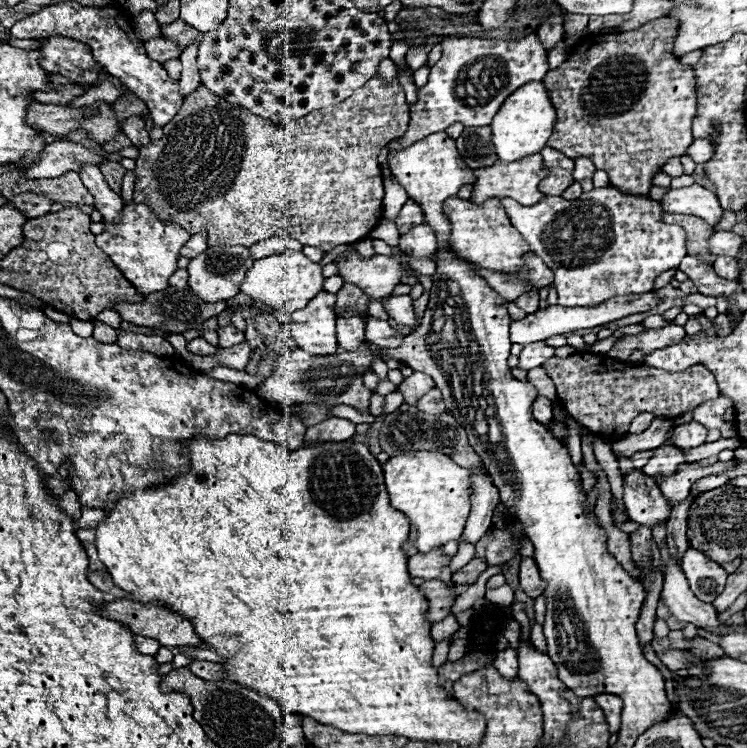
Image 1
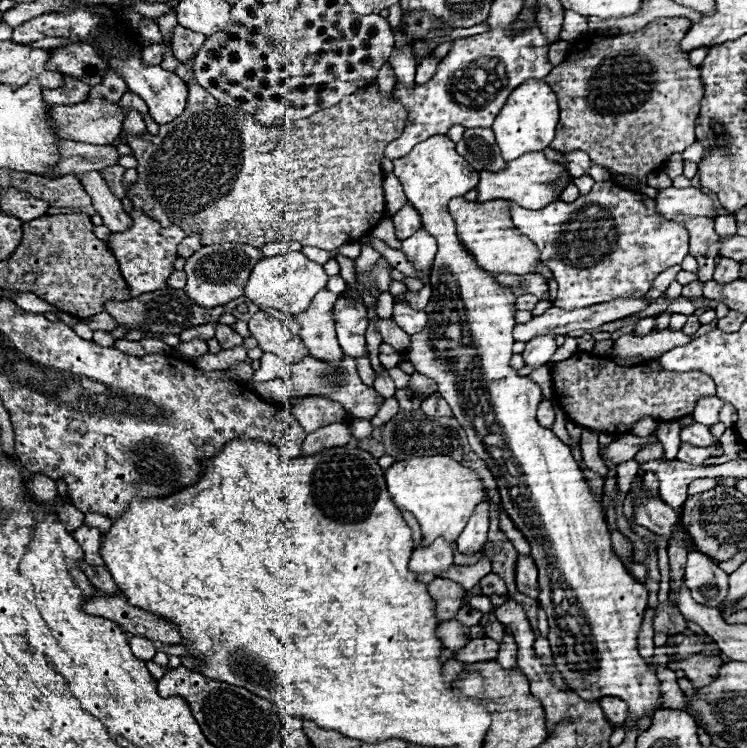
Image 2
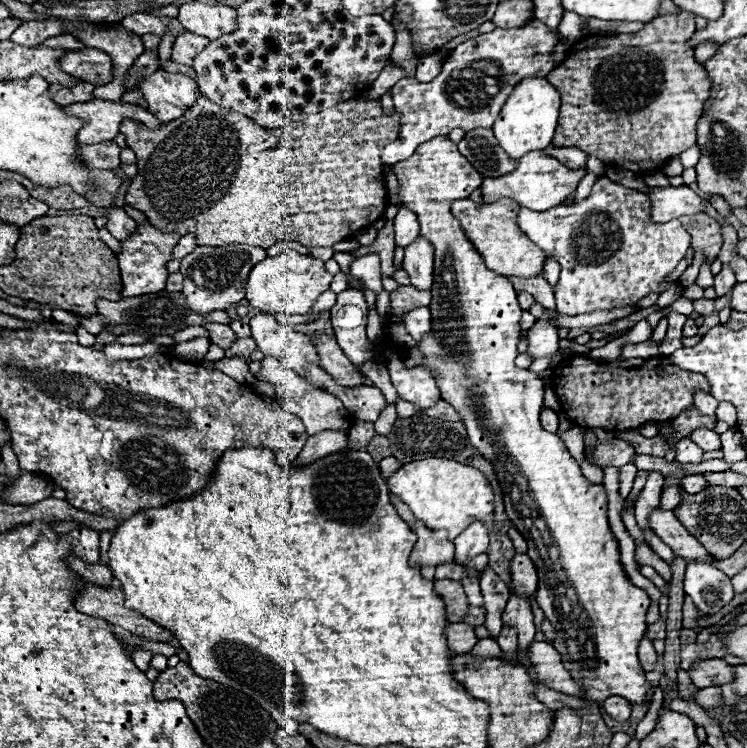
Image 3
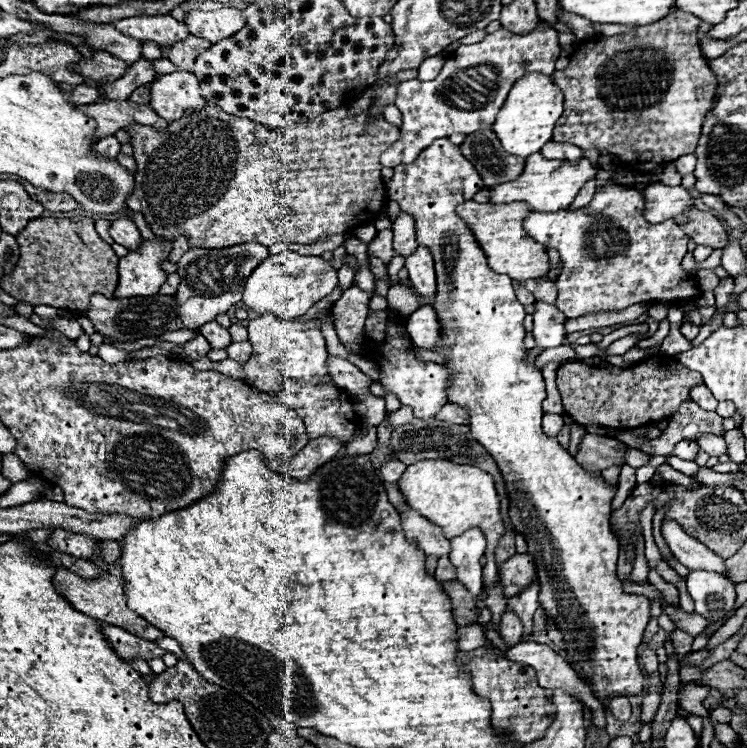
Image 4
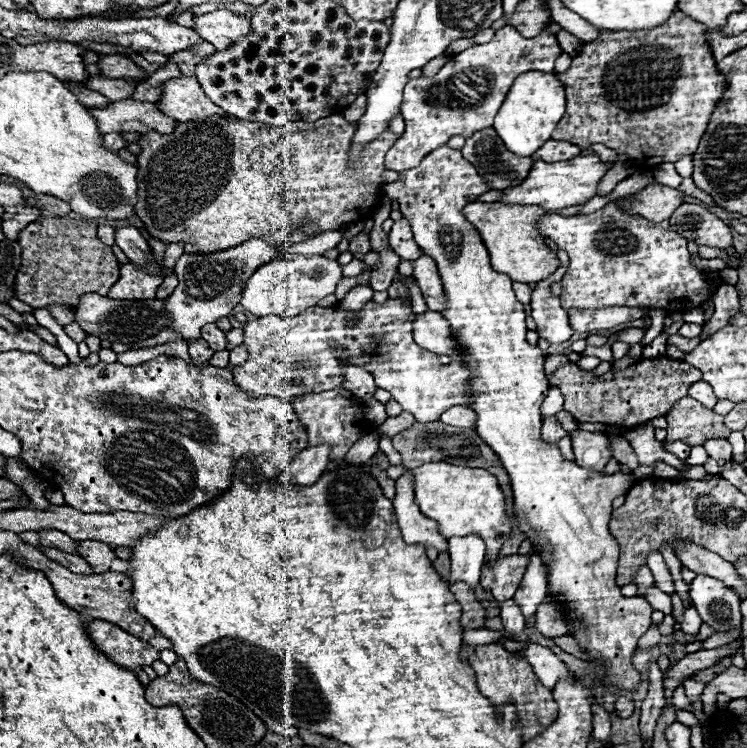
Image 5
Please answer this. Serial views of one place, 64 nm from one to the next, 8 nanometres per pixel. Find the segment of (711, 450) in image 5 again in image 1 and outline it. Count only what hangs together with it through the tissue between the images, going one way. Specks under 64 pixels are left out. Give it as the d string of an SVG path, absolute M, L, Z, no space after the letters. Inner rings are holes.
M692 420L688 424L680 424L680 426L674 428L672 442L674 442L674 446L678 446L682 450L688 450L688 448L696 448L696 446L704 444L706 434L708 434L708 430L702 424L696 424Z

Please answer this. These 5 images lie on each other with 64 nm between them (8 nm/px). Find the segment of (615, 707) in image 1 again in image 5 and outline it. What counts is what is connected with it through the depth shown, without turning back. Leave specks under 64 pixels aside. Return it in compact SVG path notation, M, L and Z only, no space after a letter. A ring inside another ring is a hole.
M618 698L618 702L616 702L614 706L616 706L616 716L620 716L620 718L628 718L628 716L632 716L634 702L632 702L630 698Z

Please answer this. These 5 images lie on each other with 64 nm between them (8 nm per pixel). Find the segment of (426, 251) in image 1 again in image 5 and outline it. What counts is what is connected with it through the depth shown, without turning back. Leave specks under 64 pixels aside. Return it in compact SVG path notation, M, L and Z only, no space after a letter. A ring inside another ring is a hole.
M422 254L418 260L412 260L412 268L414 268L414 278L418 288L422 290L422 296L428 304L430 310L442 312L444 310L444 290L442 290L442 282L436 270L436 262Z

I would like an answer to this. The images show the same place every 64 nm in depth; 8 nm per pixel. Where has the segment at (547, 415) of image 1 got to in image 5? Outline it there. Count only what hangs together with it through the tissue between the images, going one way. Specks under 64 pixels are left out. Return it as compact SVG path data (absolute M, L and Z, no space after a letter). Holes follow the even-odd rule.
M554 416L544 418L544 422L542 422L542 438L546 442L550 442L550 444L558 444L558 440L562 436L566 436L566 430L558 424L558 420Z

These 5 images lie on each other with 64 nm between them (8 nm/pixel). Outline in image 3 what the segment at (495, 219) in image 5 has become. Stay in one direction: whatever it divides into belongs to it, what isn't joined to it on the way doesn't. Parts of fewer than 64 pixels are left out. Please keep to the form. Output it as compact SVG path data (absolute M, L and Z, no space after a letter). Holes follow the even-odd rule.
M468 198L454 200L452 214L458 218L466 238L474 244L478 254L482 256L488 270L502 276L520 276L530 278L538 276L544 268L544 252L524 236L516 224L516 214L520 206L514 200L498 200L492 204L476 204Z

